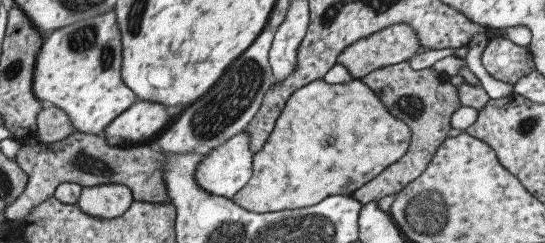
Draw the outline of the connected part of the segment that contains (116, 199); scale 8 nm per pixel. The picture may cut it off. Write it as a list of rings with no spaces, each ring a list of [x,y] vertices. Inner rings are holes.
[[[103,184],[84,187],[76,205],[87,216],[111,220],[123,216],[134,200],[126,185]]]

